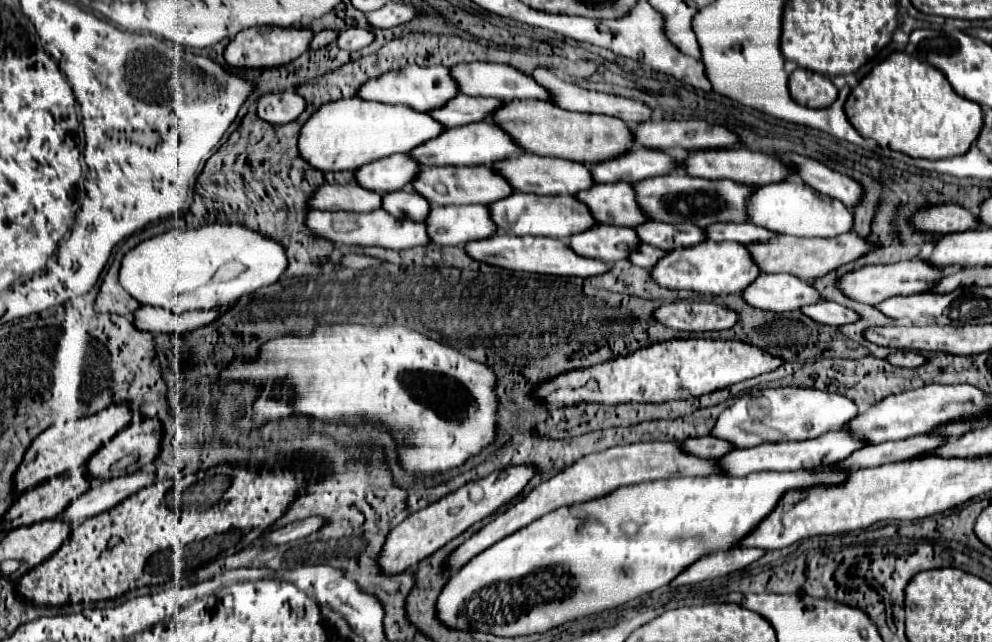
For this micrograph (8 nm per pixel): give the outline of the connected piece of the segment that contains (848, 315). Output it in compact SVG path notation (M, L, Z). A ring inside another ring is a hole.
M821 301L817 305L809 305L801 309L807 317L815 319L817 323L825 323L825 325L833 325L833 327L843 327L849 323L855 323L859 319L859 315L847 307L841 307L837 303L831 301Z

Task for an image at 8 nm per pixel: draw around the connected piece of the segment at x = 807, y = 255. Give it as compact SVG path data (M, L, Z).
M849 231L831 239L797 239L791 235L779 235L777 239L769 239L763 243L747 245L751 251L755 263L765 273L789 273L795 275L807 283L813 283L819 277L825 277L827 273L839 269L841 265L847 265L851 261L857 261L863 255L869 255L877 249L877 245L869 243L865 237L859 237L857 233Z

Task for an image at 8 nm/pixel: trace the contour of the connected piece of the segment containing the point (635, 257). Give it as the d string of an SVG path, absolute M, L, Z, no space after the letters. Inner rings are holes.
M641 245L637 251L631 253L629 261L637 267L645 267L645 269L653 269L653 265L657 265L659 259L663 259L667 255L667 251L661 251L657 247L649 247L649 245Z

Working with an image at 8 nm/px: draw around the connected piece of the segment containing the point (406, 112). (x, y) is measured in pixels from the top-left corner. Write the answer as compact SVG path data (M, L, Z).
M351 97L325 103L319 111L315 111L301 129L299 153L321 171L357 171L357 167L393 153L409 153L413 147L419 147L443 131L445 127L429 113L413 111L405 105L385 105L379 101Z

